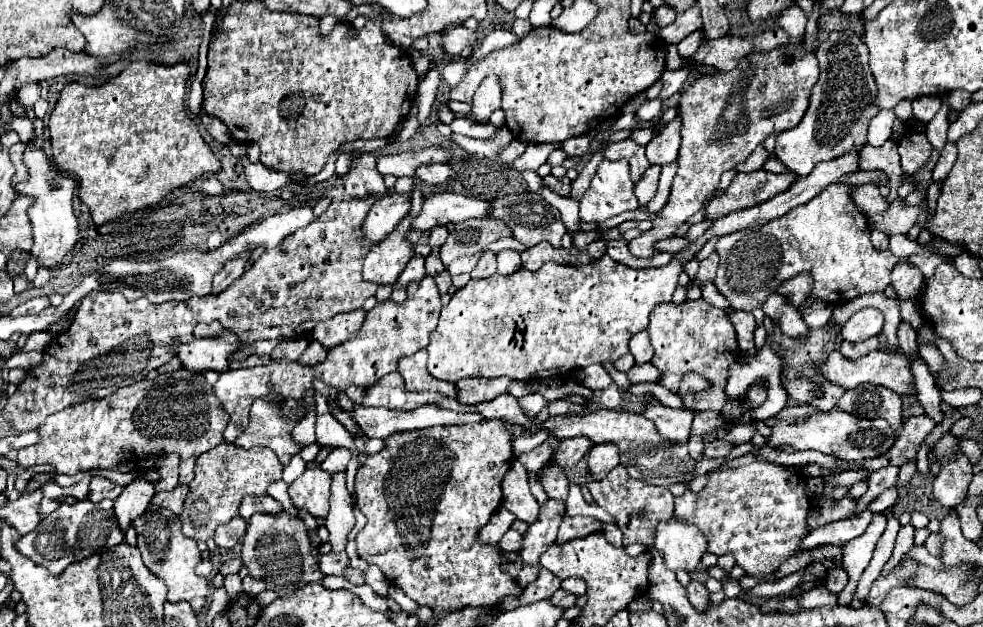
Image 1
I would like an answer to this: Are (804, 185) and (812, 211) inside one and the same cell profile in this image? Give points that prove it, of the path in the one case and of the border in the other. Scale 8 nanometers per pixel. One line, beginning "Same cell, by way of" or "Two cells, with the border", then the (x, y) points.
Two cells, with the border (760, 225), (768, 224), (777, 218), (781, 218), (787, 212), (807, 204), (807, 202), (816, 198), (817, 194), (820, 194), (828, 185), (839, 181)

